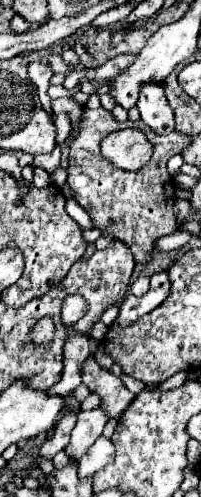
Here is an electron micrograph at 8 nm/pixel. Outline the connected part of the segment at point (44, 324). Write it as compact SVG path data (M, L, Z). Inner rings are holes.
M44 316L44 318L40 318L40 320L30 328L28 336L30 336L30 340L32 340L34 344L48 346L48 344L52 342L52 338L54 338L54 332L56 332L56 328L54 328L52 316Z

